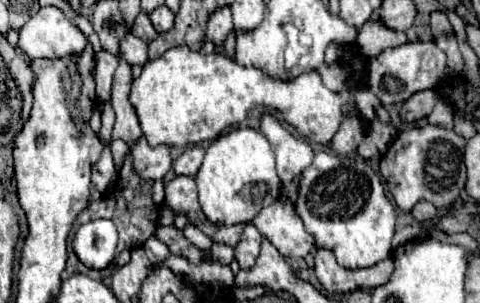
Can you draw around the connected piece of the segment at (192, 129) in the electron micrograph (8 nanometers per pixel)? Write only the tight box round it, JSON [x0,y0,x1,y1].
[129,47,355,147]

